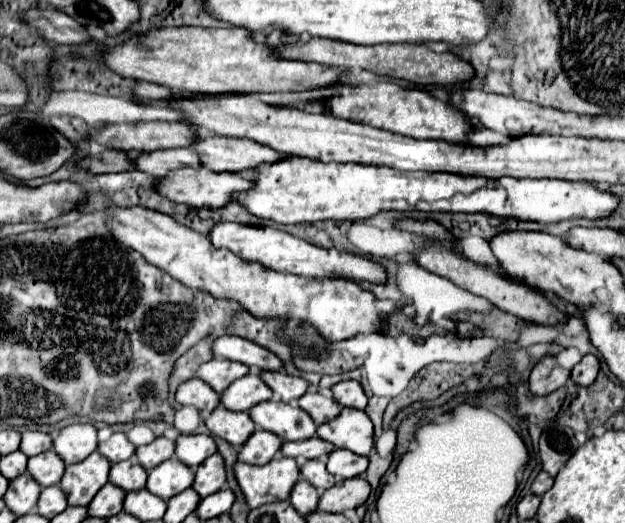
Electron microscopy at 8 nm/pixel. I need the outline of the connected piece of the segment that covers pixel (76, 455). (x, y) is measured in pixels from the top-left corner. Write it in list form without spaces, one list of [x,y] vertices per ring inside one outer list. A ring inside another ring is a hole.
[[[92,423],[68,425],[54,437],[54,451],[64,459],[66,465],[84,461],[98,447],[96,427]]]

